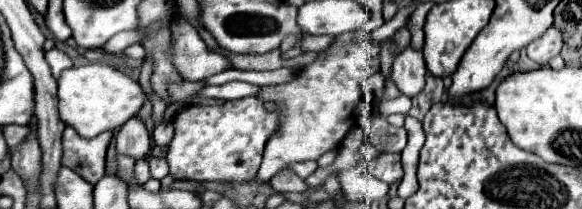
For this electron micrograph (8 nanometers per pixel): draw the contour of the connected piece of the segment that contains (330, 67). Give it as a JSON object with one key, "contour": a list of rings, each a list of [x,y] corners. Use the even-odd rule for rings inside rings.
{"contour":[[[364,31],[338,35],[332,47],[320,53],[320,57],[306,67],[300,79],[284,85],[262,87],[258,97],[282,105],[284,123],[280,127],[280,133],[270,137],[270,141],[266,143],[264,159],[256,175],[260,183],[270,181],[278,171],[294,161],[316,161],[326,151],[338,147],[340,139],[344,139],[350,131],[350,115],[362,97],[360,81],[380,71],[378,49],[380,45],[368,41]]]}

